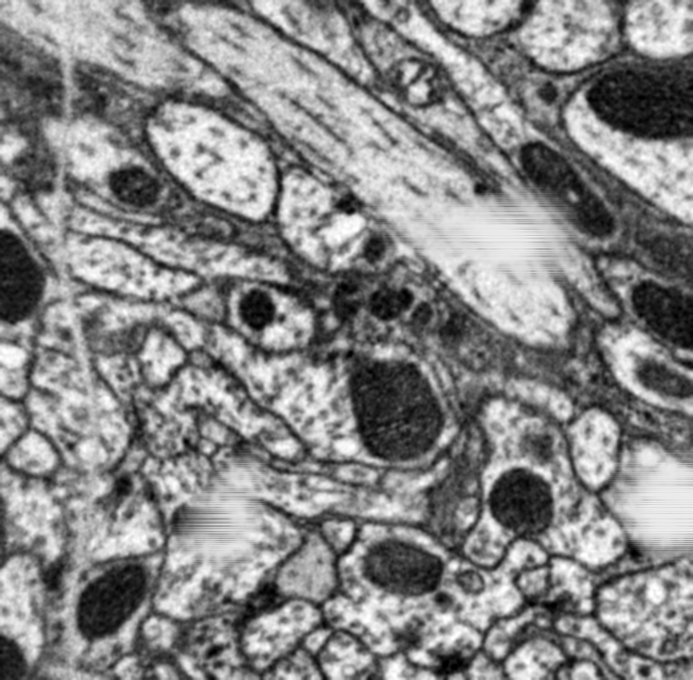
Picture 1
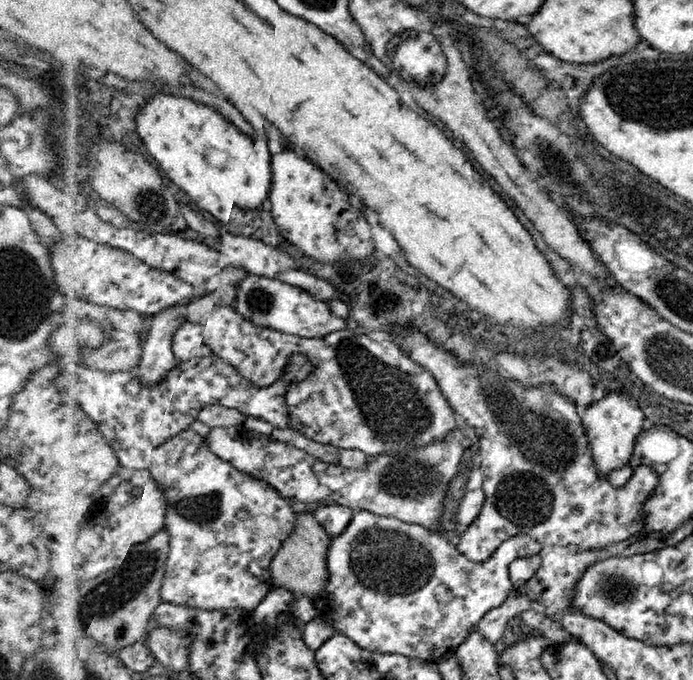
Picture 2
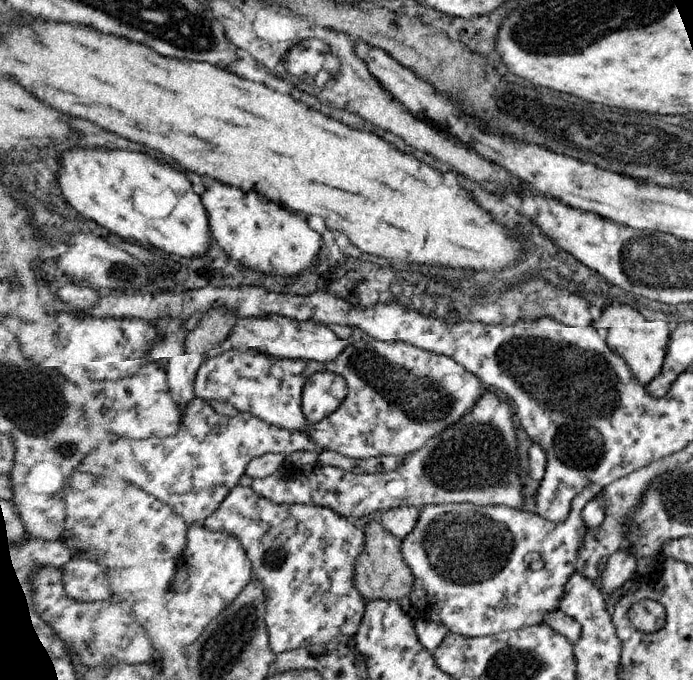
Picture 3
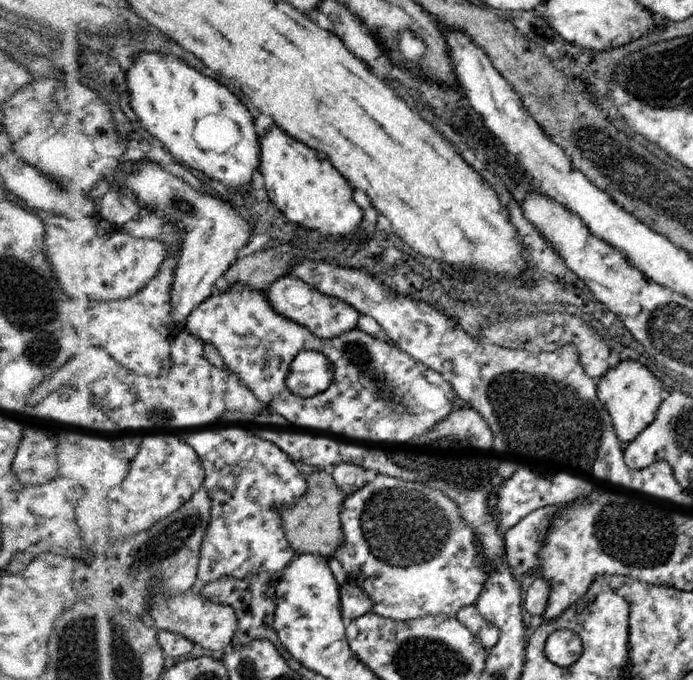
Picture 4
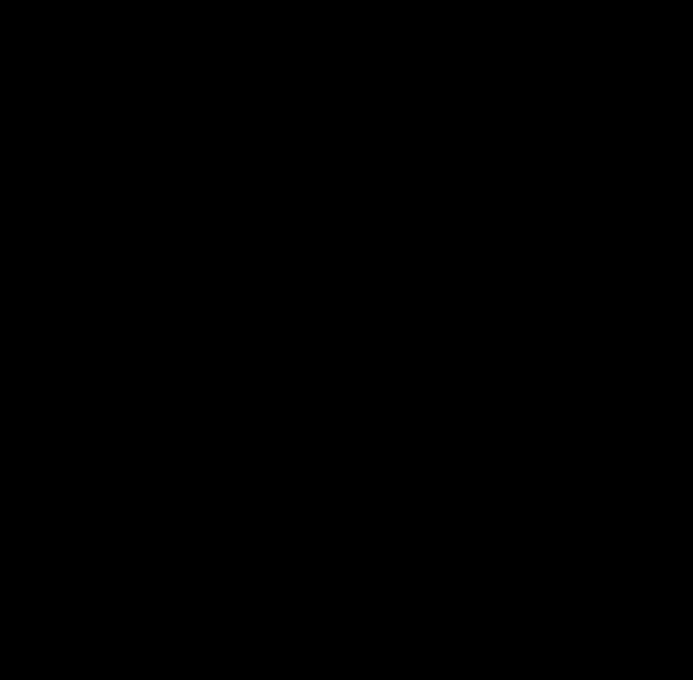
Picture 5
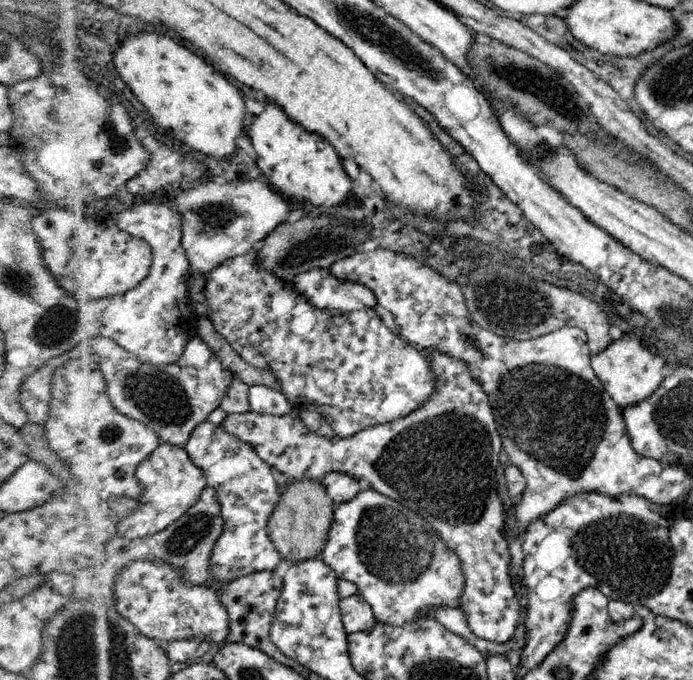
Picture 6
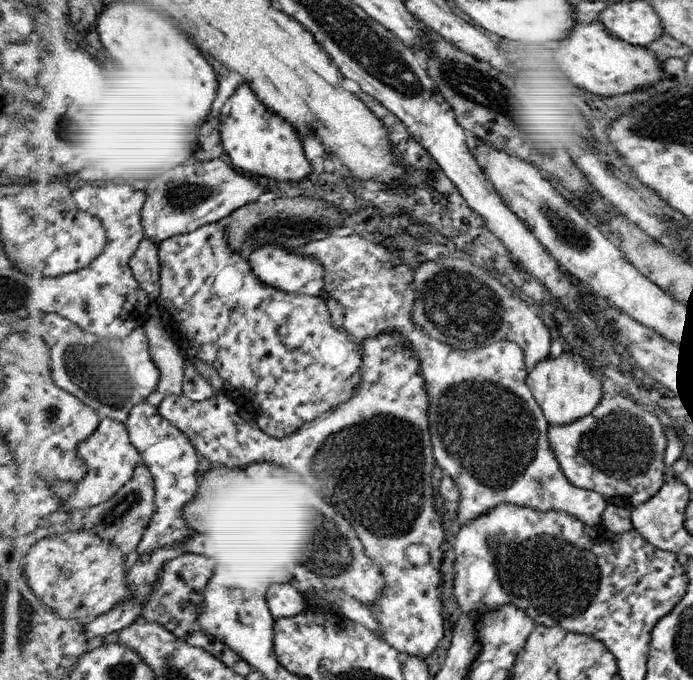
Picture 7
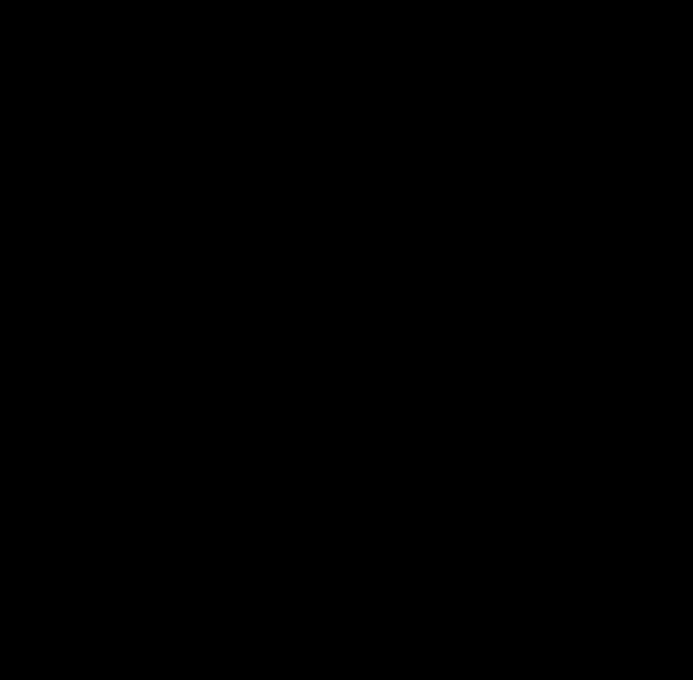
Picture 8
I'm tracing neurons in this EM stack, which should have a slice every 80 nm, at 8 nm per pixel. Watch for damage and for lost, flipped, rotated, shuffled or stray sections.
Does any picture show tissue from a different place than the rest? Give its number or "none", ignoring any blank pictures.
none

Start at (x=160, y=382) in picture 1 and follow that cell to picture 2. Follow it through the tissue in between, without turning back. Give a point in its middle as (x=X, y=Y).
(x=160, y=357)

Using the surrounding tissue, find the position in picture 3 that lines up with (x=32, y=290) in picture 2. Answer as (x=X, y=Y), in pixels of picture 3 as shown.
(x=44, y=385)

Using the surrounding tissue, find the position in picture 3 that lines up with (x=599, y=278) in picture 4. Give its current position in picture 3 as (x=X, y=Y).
(x=557, y=228)

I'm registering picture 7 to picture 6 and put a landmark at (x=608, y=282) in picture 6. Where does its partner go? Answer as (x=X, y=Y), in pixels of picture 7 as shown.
(x=554, y=303)

